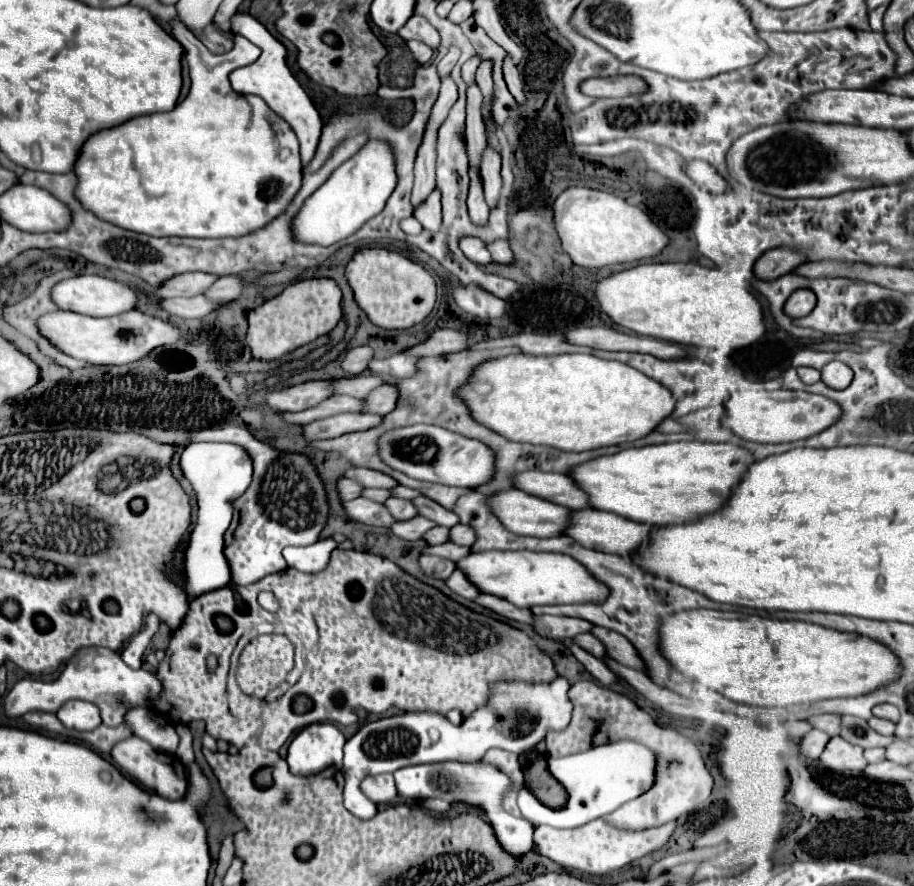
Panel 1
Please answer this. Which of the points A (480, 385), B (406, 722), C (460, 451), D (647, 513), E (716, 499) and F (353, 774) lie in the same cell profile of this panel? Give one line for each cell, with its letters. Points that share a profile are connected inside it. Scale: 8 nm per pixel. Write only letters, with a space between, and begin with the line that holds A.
A
B F
C
D E

